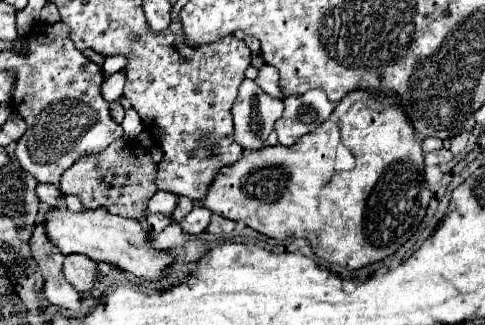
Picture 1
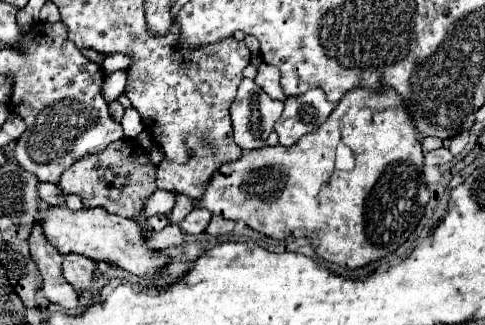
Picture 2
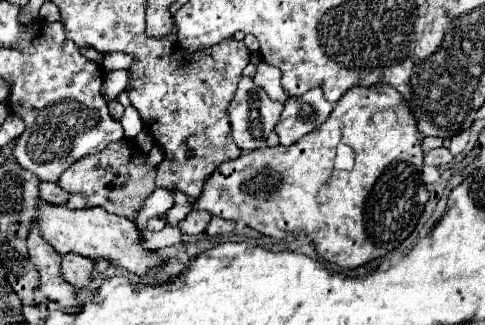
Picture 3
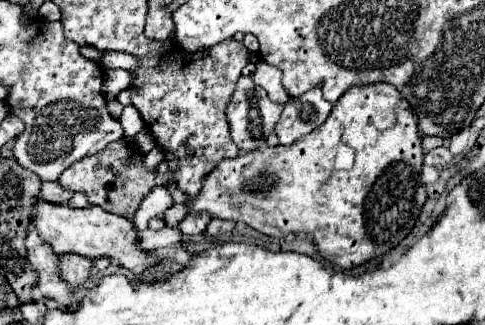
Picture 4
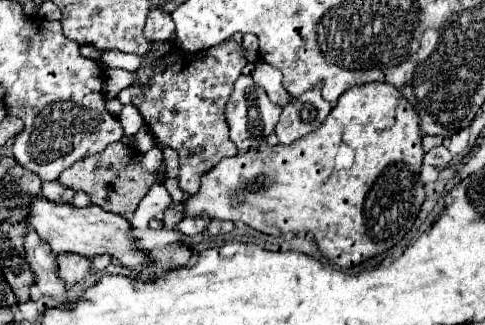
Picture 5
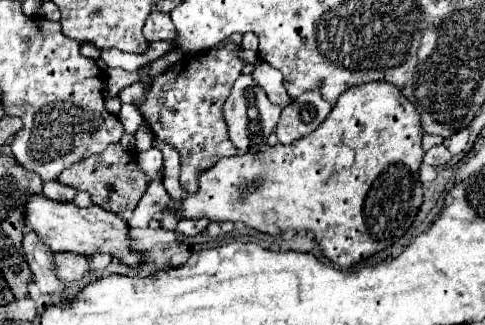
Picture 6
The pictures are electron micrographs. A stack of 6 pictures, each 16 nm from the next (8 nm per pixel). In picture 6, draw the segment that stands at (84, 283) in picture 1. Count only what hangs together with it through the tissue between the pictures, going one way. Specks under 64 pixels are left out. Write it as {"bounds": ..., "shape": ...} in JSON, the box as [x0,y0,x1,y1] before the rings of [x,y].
{"bounds":[54,252,88,282],"shape":[[[62,252],[62,254],[54,254],[54,260],[56,260],[56,276],[64,282],[76,282],[88,274],[86,256]]]}

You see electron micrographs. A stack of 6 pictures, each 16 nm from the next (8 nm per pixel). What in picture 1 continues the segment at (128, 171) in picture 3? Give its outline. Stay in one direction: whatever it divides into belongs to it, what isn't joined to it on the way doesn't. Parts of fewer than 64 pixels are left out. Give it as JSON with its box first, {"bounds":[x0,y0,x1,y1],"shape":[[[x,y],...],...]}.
{"bounds":[60,138,156,218],"shape":[[[134,138],[114,140],[106,150],[88,154],[72,164],[60,180],[64,194],[76,194],[84,208],[106,208],[112,214],[124,218],[140,218],[146,212],[148,198],[156,192],[156,164],[150,152],[144,150]]]}

